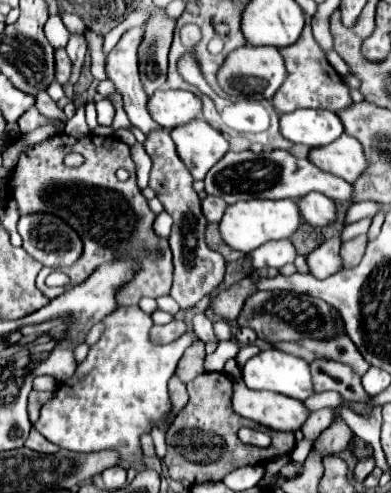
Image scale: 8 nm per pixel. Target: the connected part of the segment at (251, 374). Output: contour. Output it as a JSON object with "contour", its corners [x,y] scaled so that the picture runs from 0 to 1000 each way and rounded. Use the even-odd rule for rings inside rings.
{"contour":[[[683,708],[642,724],[616,761],[637,789],[683,789],[765,813],[801,801],[790,740],[770,724],[714,708]]]}

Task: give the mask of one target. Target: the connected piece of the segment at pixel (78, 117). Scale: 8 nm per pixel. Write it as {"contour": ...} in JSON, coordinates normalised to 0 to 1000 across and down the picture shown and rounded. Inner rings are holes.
{"contour":[[[207,213],[192,233],[169,245],[164,268],[192,280],[207,280],[228,274],[230,264],[217,239],[217,215]]]}

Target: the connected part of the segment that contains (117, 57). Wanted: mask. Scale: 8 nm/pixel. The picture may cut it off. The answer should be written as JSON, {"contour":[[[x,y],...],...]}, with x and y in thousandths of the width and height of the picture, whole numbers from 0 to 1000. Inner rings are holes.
{"contour":[[[340,55],[315,67],[304,87],[274,112],[274,160],[289,164],[294,181],[309,189],[320,209],[320,229],[335,249],[355,258],[366,270],[402,262],[407,254],[386,241],[376,225],[376,193],[355,164],[350,140],[350,95],[366,79],[366,55]]]}

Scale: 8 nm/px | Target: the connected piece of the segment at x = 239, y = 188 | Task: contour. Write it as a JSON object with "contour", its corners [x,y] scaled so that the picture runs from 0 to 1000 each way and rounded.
{"contour":[[[708,302],[673,310],[581,306],[575,318],[565,318],[565,327],[545,335],[545,343],[535,343],[524,359],[524,387],[535,396],[565,400],[575,412],[591,416],[621,404],[760,404],[790,387],[816,387],[852,408],[893,408],[903,379],[882,363],[801,339],[790,323],[760,323],[734,306]]]}

